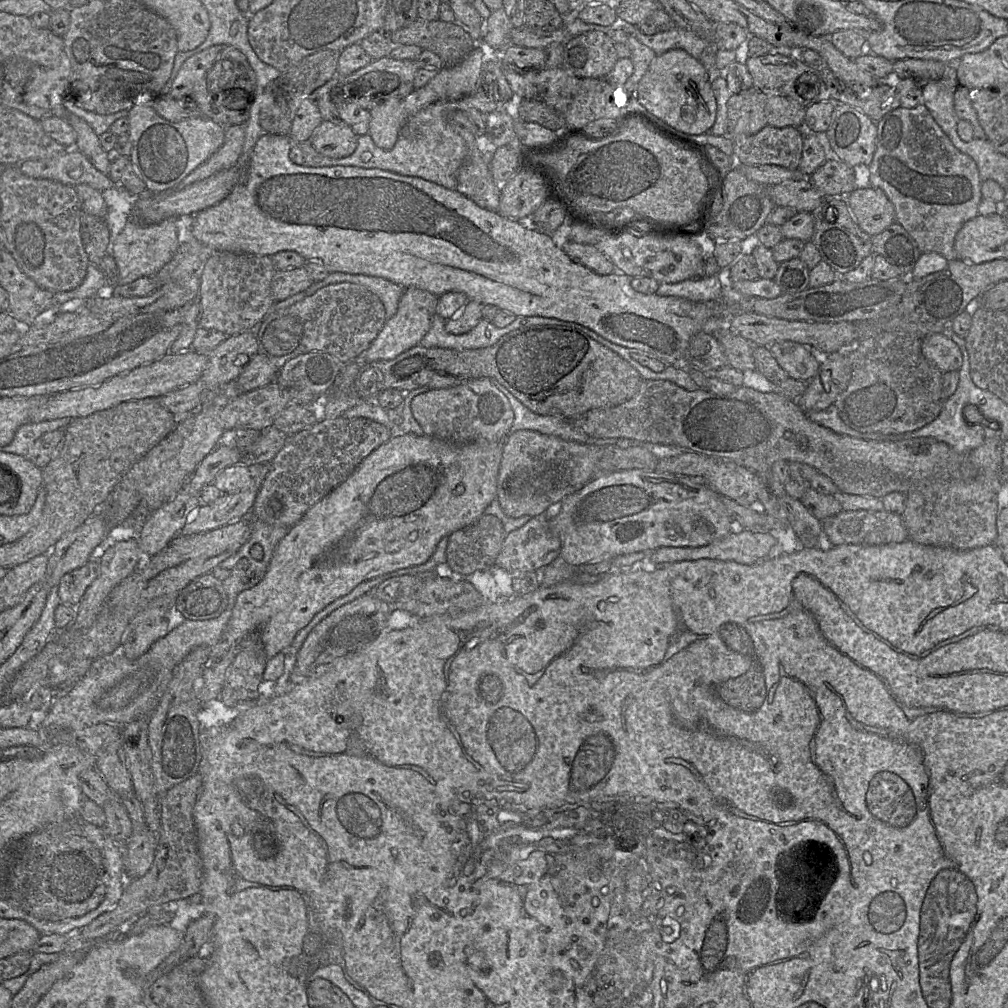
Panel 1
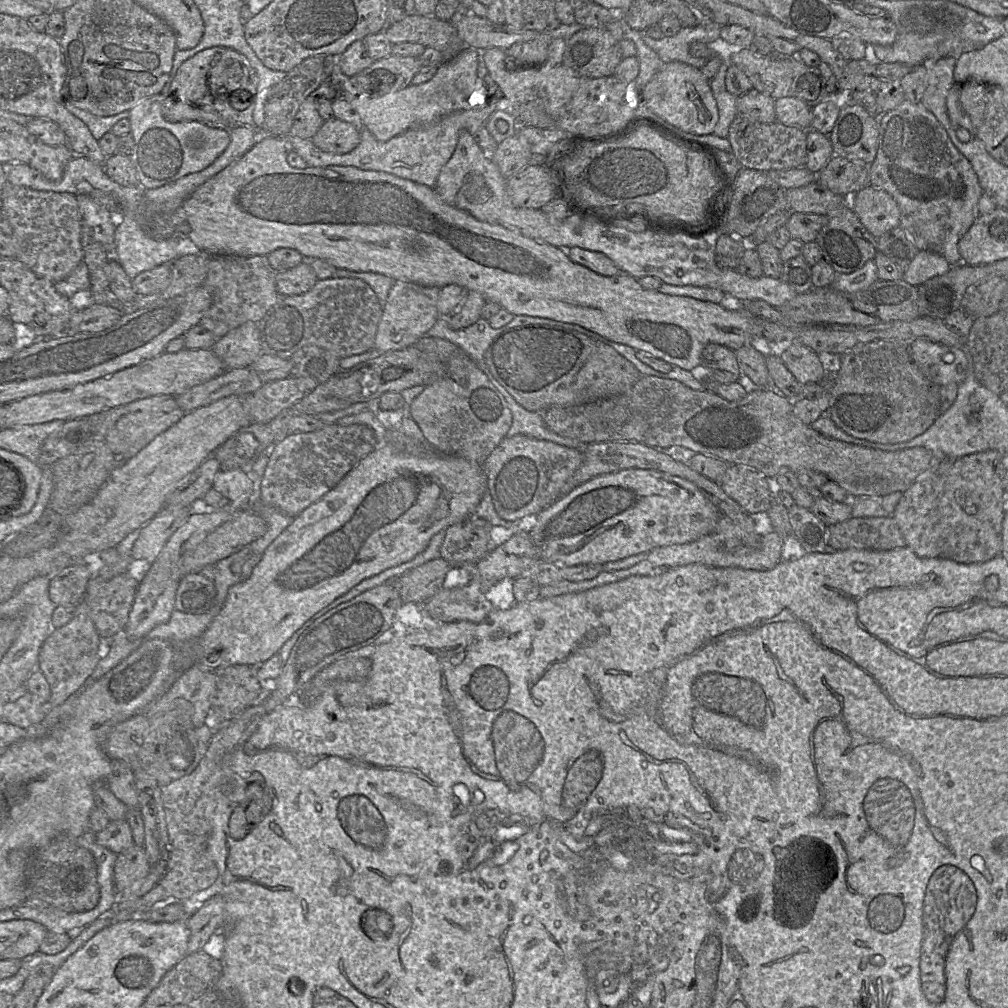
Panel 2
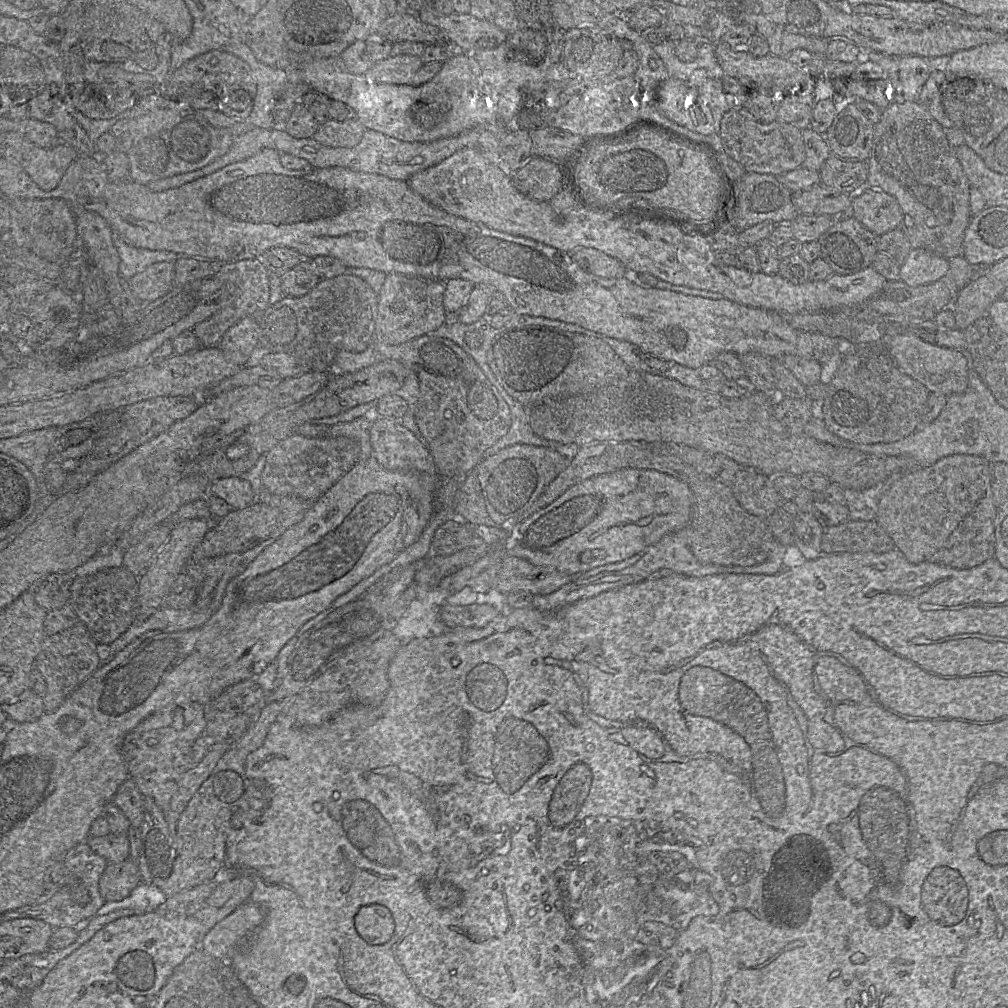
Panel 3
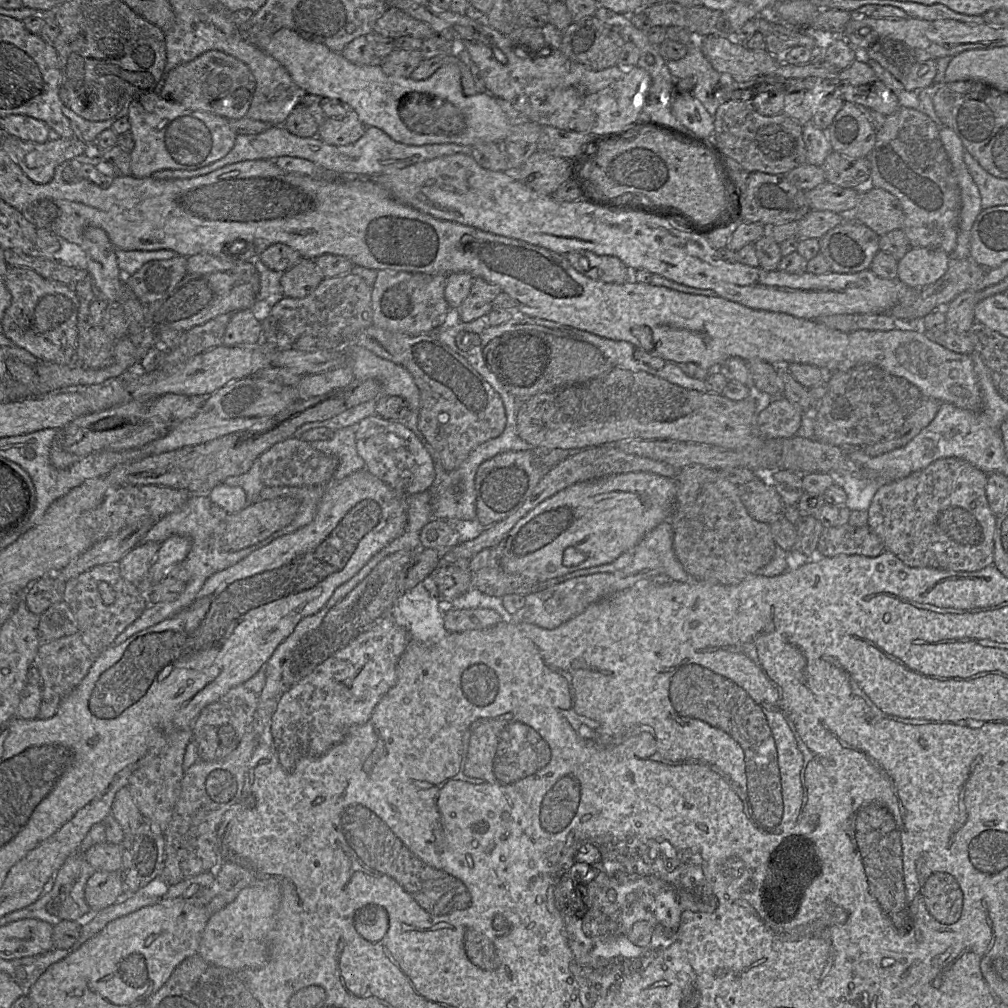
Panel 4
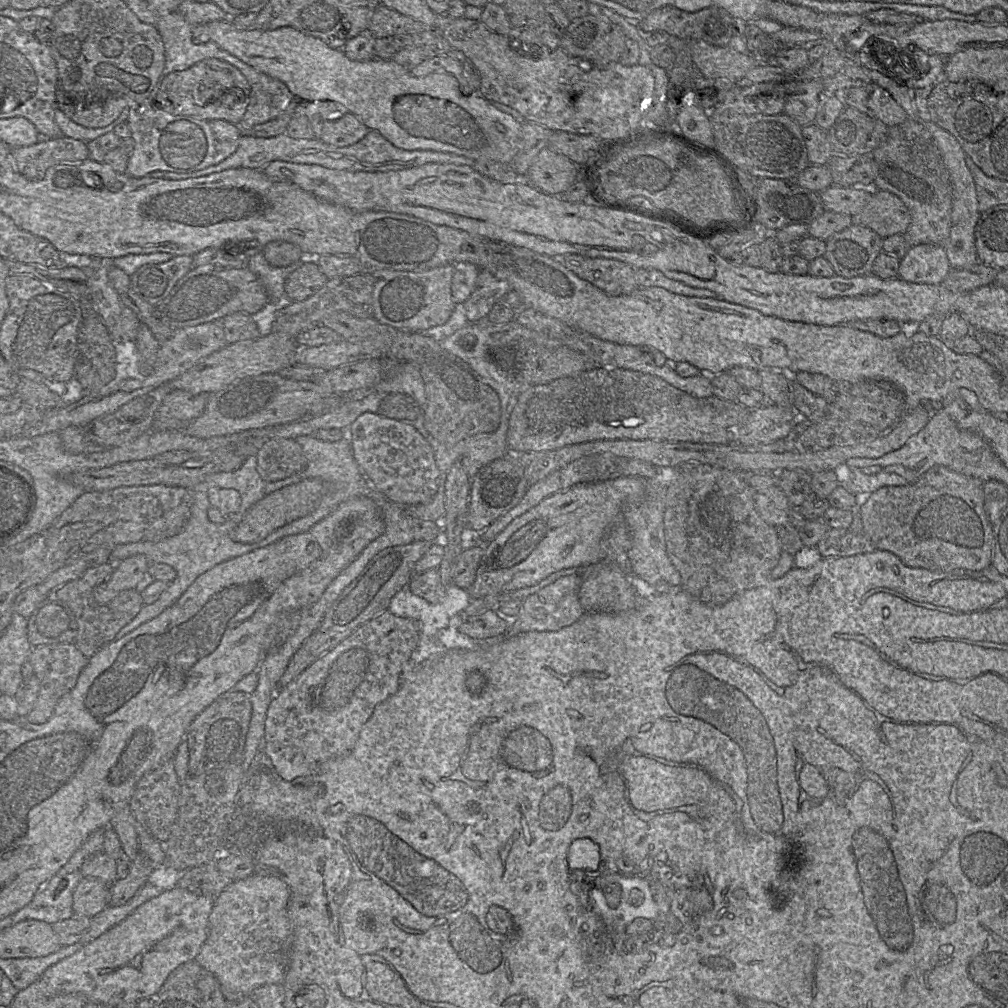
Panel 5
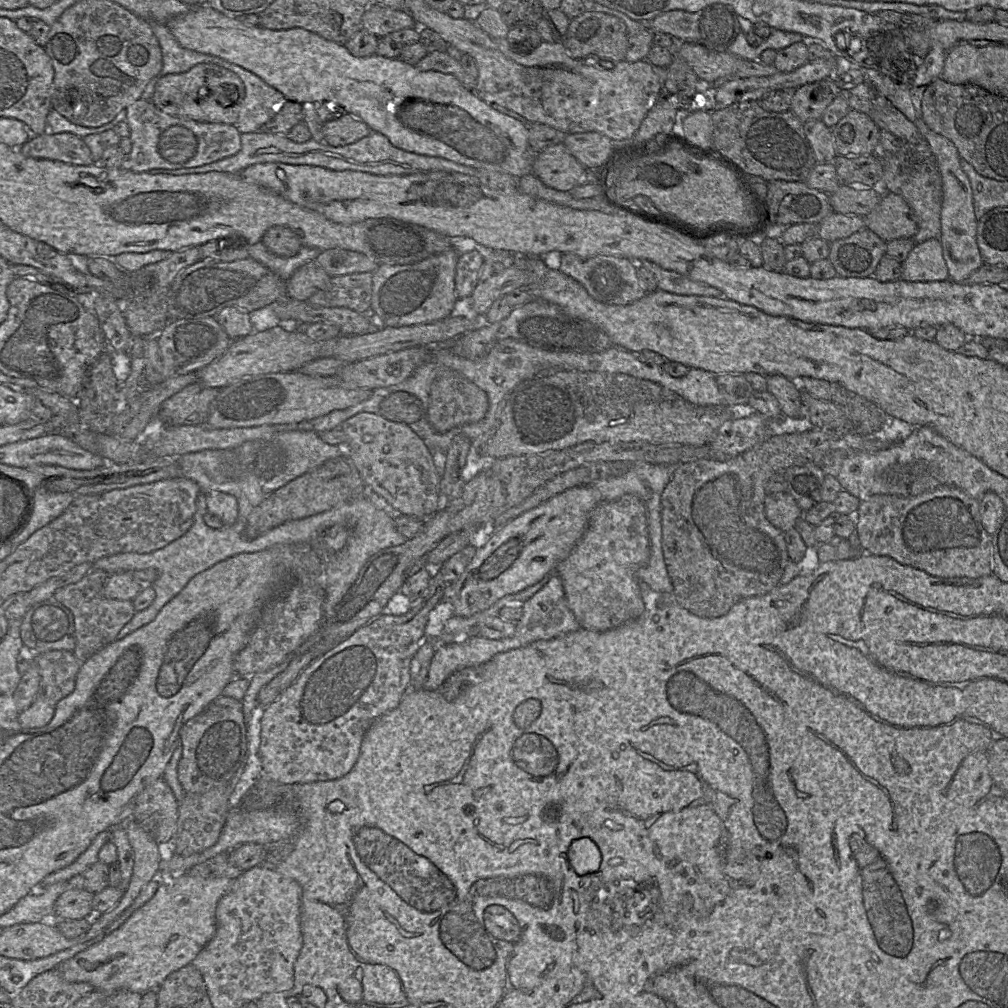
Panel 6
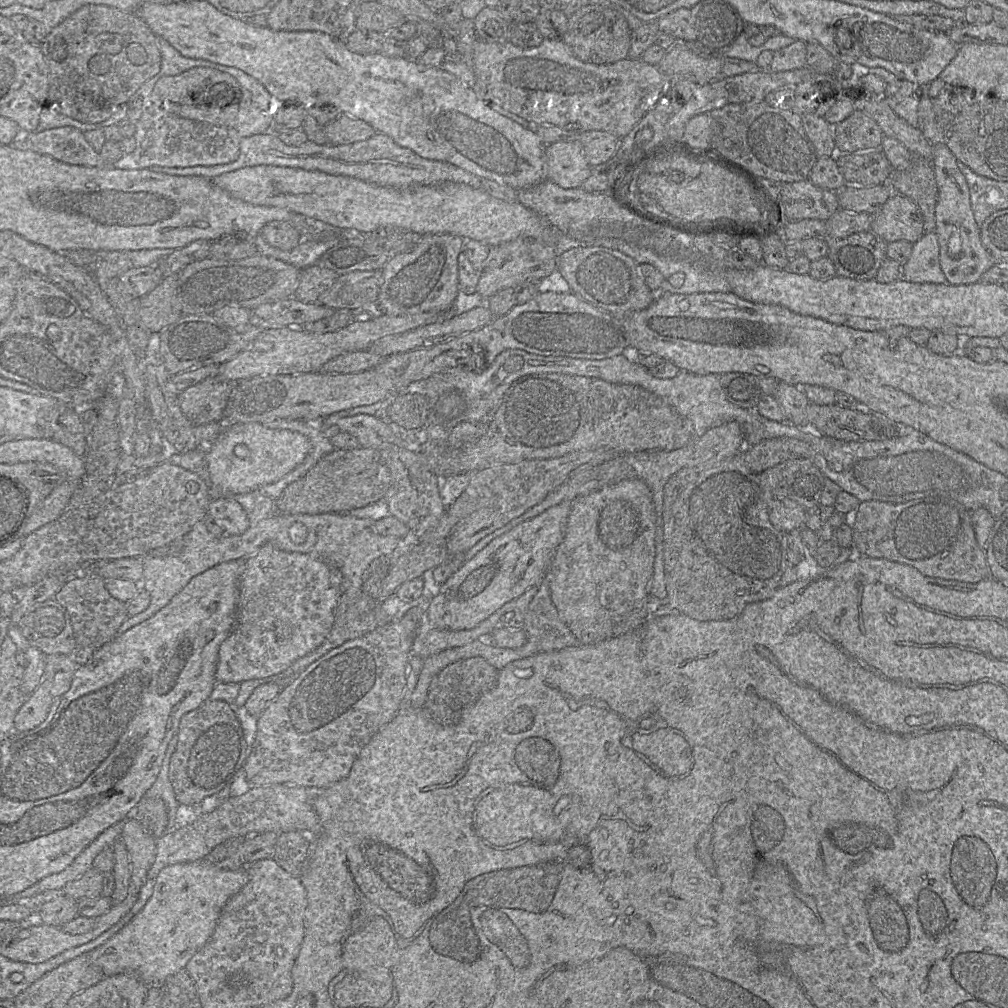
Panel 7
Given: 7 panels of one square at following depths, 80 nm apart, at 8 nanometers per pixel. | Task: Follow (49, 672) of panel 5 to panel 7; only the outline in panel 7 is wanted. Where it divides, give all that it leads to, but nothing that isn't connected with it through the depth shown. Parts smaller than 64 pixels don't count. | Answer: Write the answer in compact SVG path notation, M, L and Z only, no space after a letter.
M46 655L45 671L38 687L14 718L14 727L17 731L26 732L34 729L46 719L53 701L70 689L78 667L71 656Z

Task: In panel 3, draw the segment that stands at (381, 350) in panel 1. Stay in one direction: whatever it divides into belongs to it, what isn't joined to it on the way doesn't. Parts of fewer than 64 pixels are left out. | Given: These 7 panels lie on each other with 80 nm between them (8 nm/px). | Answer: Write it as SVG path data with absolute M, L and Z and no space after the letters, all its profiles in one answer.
M386 273L386 279L378 293L375 340L398 345L438 329L446 320L444 292L444 281Z

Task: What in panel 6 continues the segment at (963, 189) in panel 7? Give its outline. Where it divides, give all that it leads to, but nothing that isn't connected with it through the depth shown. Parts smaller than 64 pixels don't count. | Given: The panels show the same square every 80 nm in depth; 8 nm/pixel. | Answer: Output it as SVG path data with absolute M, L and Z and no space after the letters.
M921 118L916 119L915 126L928 142L931 151L936 157L941 173L943 200L941 207L941 236L939 240L948 268L949 279L960 283L965 281L973 271L983 264L977 245L978 221L974 212L971 184L968 176L960 166L961 157L955 145L944 136L931 131Z

